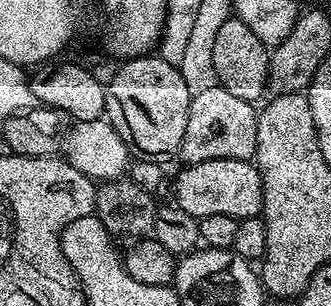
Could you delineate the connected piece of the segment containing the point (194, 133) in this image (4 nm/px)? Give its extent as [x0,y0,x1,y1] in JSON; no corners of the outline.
[177,86,259,164]

